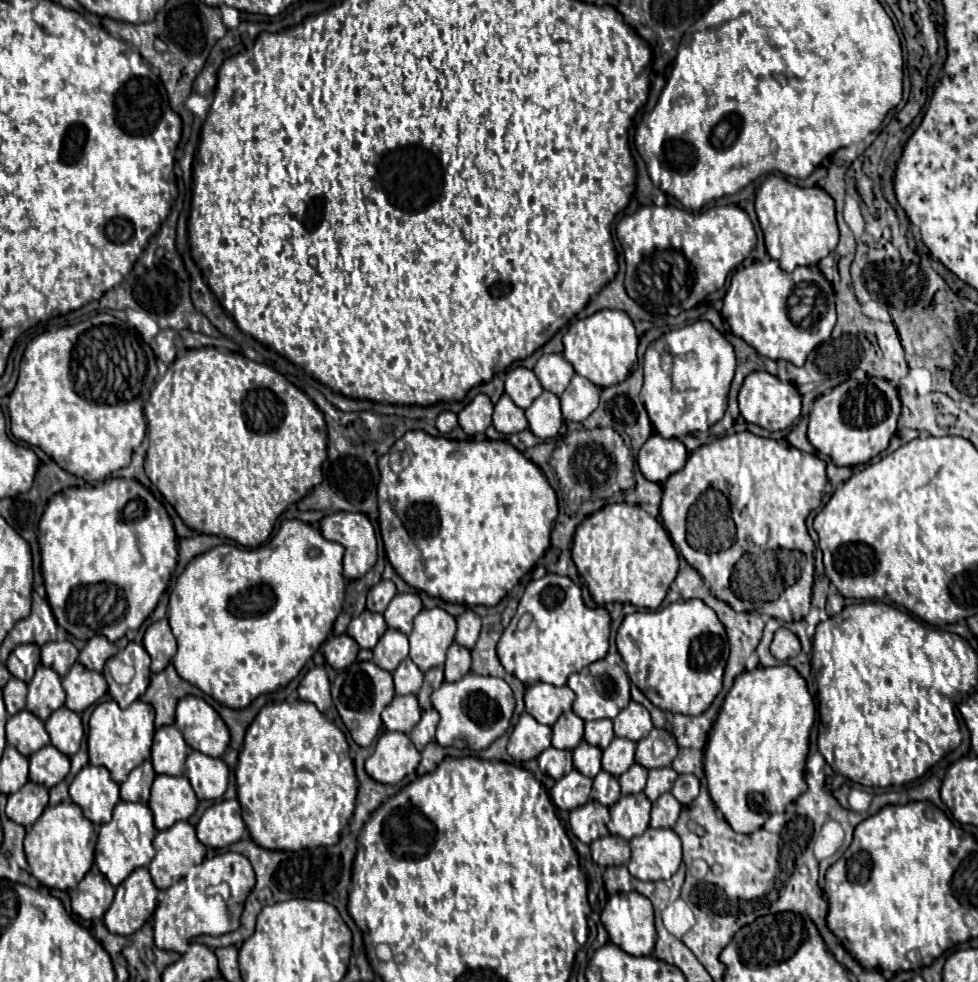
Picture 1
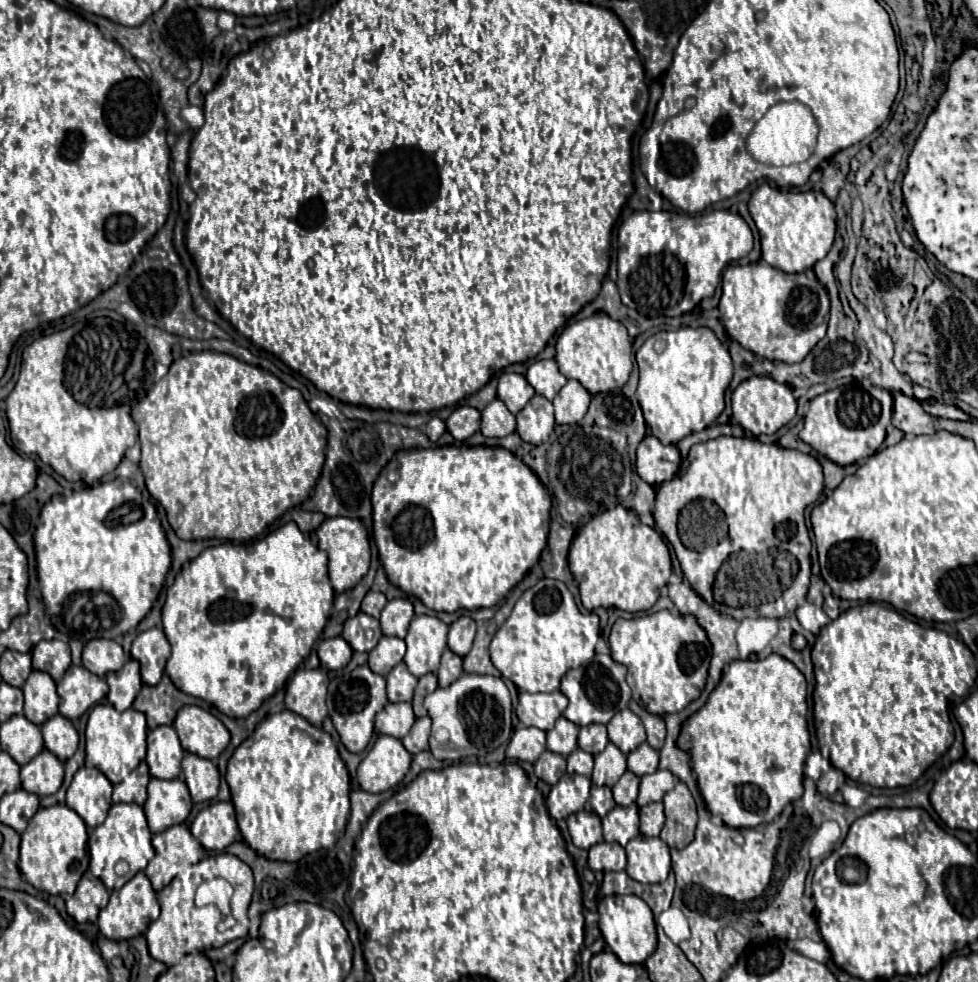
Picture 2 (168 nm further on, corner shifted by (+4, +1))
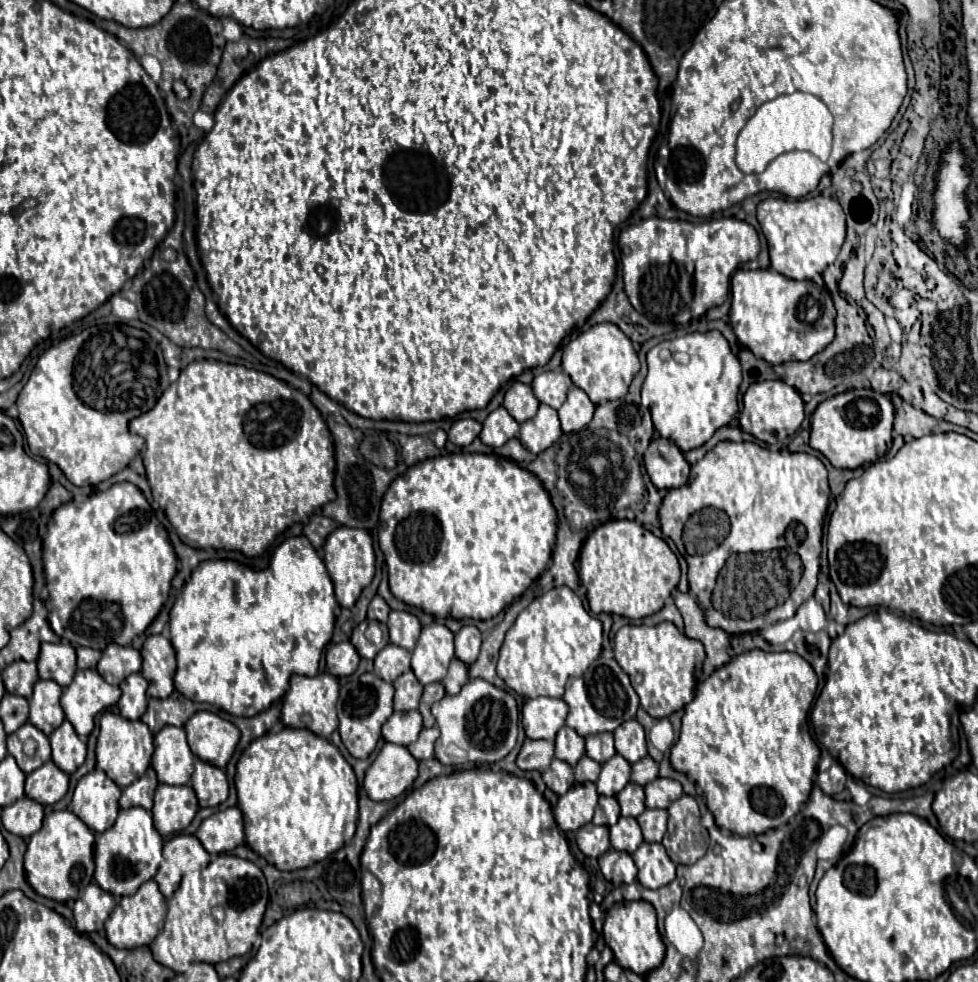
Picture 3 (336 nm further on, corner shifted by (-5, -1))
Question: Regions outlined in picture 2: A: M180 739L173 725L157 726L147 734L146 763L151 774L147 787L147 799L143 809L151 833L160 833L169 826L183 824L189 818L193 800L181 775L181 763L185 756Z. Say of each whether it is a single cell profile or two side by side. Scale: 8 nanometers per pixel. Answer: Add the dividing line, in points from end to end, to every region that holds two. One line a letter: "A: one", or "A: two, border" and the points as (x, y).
A: two, border (151, 777), (164, 779), (181, 778)

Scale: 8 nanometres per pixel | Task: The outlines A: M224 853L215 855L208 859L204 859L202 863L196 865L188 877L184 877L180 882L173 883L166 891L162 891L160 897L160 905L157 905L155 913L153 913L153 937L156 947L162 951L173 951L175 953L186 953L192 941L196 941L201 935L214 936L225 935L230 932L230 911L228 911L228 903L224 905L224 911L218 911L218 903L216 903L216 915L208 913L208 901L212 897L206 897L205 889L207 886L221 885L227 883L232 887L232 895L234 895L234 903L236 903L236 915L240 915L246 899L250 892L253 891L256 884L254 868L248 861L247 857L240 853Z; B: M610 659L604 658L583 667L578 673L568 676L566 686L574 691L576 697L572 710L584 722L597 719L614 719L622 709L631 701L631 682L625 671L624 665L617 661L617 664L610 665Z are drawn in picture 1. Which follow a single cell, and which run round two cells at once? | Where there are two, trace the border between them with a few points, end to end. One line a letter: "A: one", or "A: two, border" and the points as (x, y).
A: one
B: one

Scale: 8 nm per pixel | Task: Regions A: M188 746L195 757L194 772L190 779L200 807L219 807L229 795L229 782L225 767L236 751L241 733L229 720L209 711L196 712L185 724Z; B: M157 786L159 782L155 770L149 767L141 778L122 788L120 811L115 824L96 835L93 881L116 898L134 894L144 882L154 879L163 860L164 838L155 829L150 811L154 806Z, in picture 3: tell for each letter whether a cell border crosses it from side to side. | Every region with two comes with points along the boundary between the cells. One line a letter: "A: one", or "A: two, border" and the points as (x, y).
A: two, border (195, 758), (203, 759), (223, 769)
B: two, border (120, 809), (139, 806), (149, 811)

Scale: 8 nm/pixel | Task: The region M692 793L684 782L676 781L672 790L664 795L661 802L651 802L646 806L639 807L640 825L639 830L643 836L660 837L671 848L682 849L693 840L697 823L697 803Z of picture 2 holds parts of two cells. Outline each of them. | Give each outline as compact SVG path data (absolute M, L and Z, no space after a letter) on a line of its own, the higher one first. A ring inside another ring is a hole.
M676 781L672 790L664 795L666 823L659 835L671 848L682 849L693 840L697 823L697 803L684 782Z
M663 801L651 802L646 806L639 807L639 814L641 834L643 836L659 837L666 823Z

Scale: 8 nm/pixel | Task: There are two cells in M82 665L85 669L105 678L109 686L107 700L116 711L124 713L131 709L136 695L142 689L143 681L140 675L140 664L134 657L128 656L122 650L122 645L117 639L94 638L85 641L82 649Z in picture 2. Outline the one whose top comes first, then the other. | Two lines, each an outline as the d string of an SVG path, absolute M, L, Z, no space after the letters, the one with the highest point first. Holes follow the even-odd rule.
M94 638L85 641L82 649L82 665L85 669L105 678L107 673L119 671L127 662L128 655L117 639Z
M128 656L127 662L119 671L107 673L105 676L109 686L107 700L116 711L124 713L131 709L136 695L142 689L143 681L140 675L140 664L134 657Z

